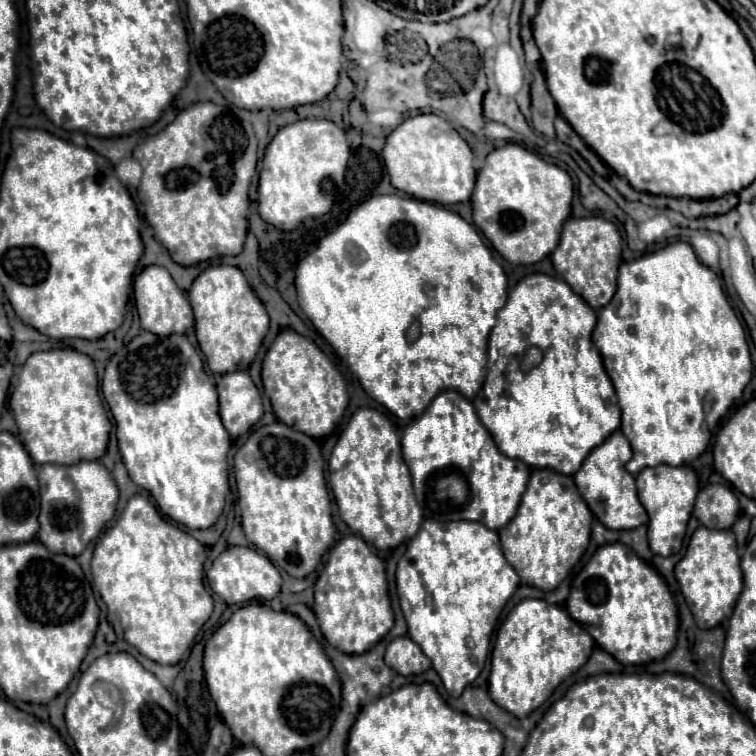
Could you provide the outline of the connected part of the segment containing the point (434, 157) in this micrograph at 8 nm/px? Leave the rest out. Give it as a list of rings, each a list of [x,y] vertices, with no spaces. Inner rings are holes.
[[[436,114],[406,118],[386,138],[382,156],[394,188],[436,204],[458,204],[470,200],[476,182],[474,154],[444,118]]]

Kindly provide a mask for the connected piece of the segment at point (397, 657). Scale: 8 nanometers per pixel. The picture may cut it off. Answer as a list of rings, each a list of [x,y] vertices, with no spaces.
[[[410,636],[394,638],[386,648],[384,660],[394,672],[402,676],[416,676],[416,674],[426,672],[432,666],[430,658],[422,654],[420,646]]]

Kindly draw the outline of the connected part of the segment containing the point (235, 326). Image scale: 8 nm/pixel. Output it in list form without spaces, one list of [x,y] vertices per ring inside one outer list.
[[[226,264],[208,266],[192,282],[188,300],[196,318],[196,338],[202,354],[206,356],[208,368],[216,374],[226,374],[230,370],[248,370],[250,362],[258,354],[264,334],[268,332],[268,314],[248,286],[242,270]]]

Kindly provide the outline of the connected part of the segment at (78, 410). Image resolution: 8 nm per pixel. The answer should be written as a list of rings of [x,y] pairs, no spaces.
[[[56,348],[56,350],[44,350],[44,352],[30,354],[22,366],[18,382],[12,390],[10,408],[14,412],[22,444],[26,446],[28,454],[32,456],[32,460],[36,464],[52,462],[52,464],[70,466],[80,460],[90,460],[90,458],[98,460],[106,452],[110,422],[106,418],[106,410],[104,410],[100,394],[98,394],[96,366],[90,356],[86,356],[78,350]]]

